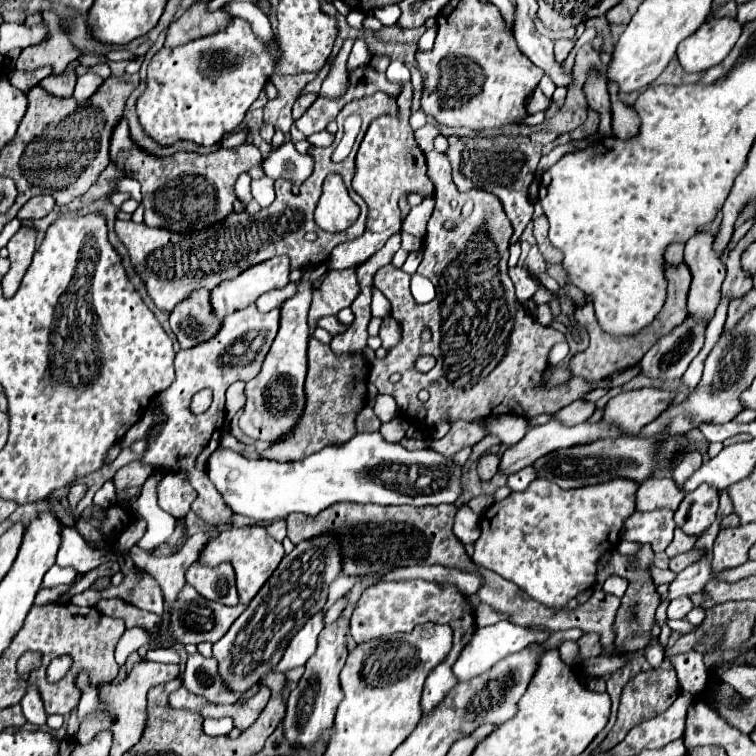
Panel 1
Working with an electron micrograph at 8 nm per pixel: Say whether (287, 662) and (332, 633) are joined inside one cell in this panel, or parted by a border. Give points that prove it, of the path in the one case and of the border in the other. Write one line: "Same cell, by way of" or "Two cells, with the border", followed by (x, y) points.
Two cells, with the border (304, 667), (307, 660), (317, 649), (318, 637), (324, 625)

